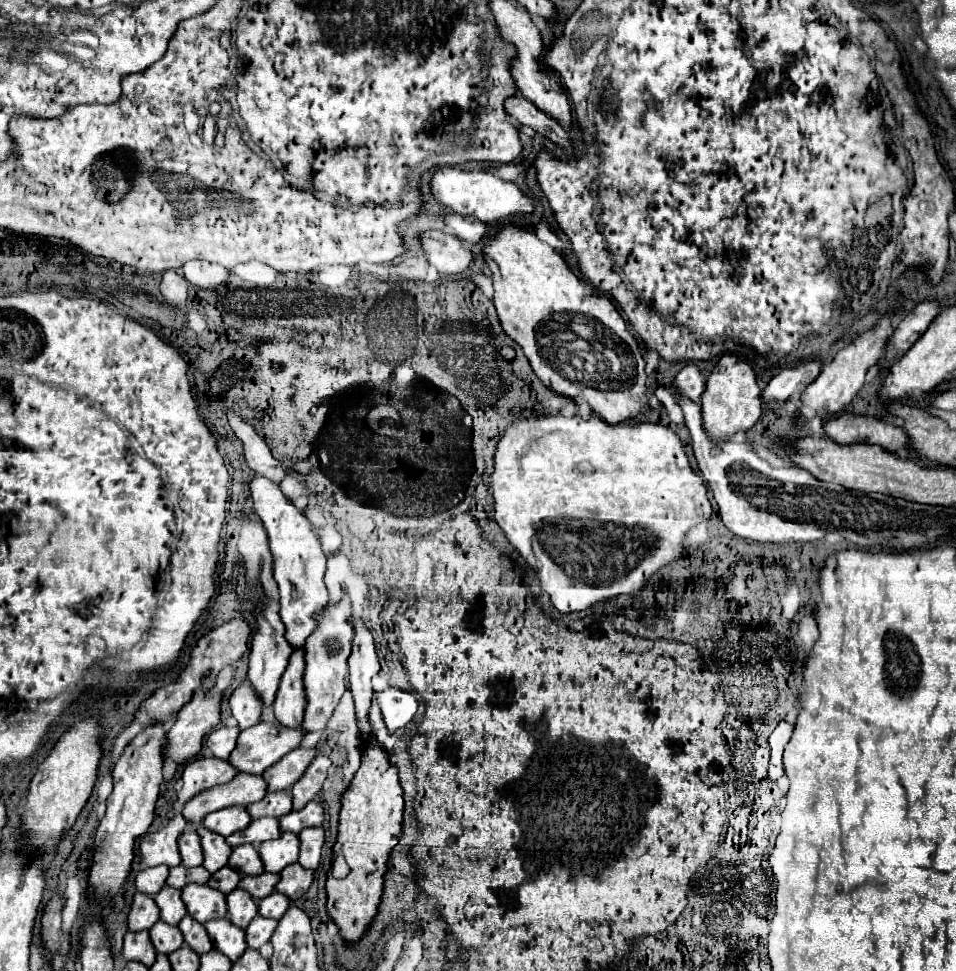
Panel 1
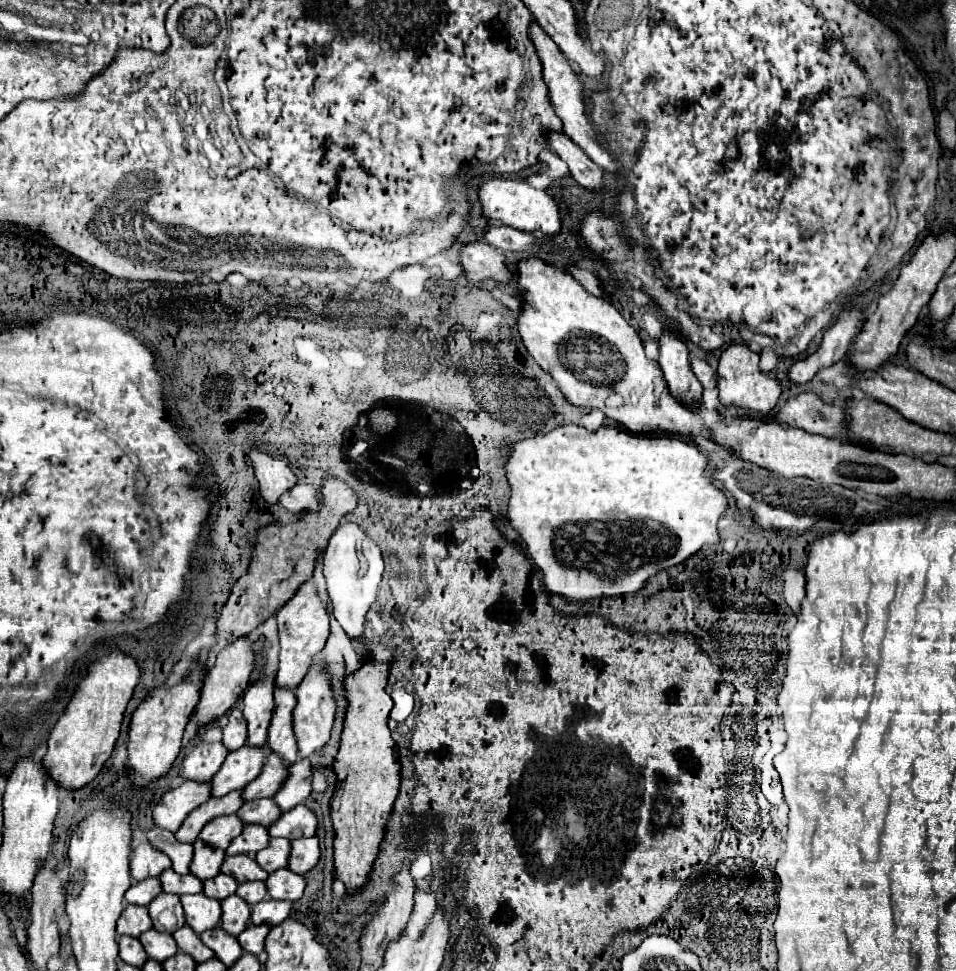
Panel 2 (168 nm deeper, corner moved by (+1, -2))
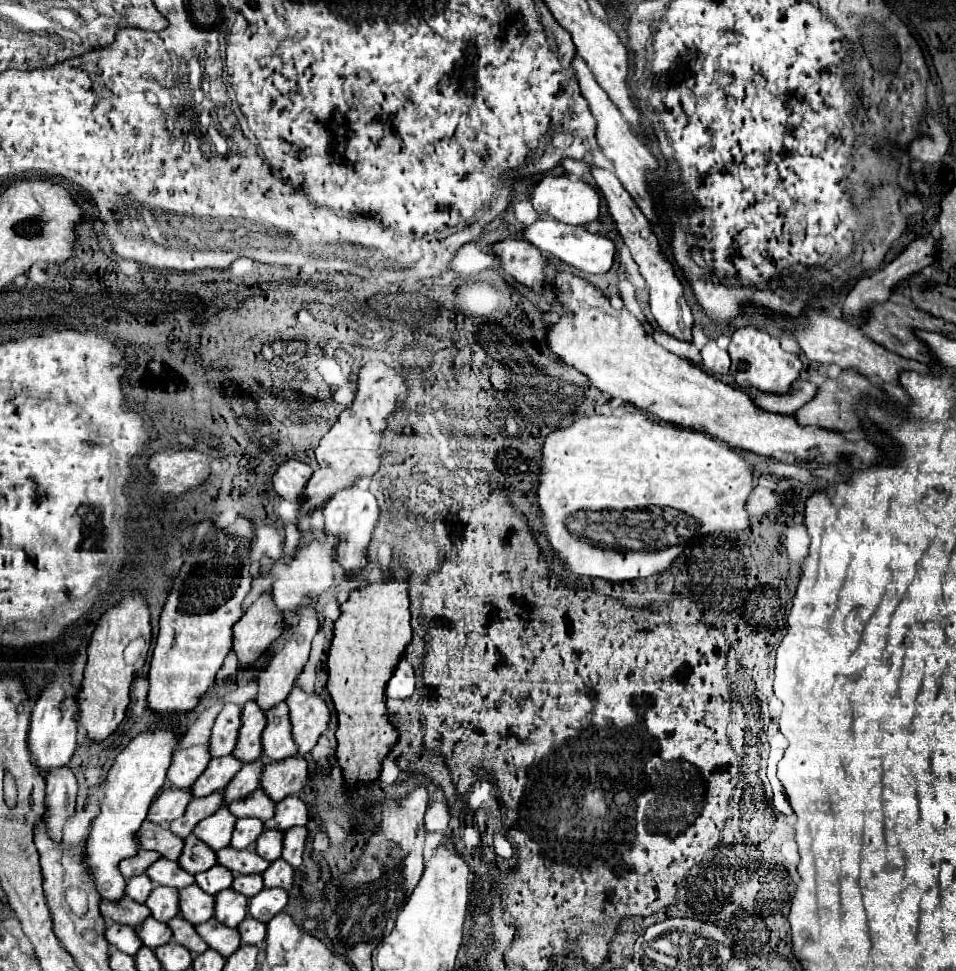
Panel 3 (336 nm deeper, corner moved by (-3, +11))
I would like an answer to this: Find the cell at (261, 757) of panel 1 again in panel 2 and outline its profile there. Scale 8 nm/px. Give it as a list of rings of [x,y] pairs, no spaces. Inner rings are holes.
[[[245,745],[241,751],[229,753],[221,769],[211,779],[211,797],[223,797],[231,791],[243,789],[245,783],[253,781],[261,773],[261,763],[265,763],[267,753],[271,753],[267,747],[253,751]]]

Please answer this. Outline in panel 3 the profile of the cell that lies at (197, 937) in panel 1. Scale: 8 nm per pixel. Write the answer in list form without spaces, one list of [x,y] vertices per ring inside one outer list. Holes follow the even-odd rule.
[[[175,916],[171,922],[169,922],[169,928],[173,930],[173,940],[181,946],[185,946],[187,950],[191,952],[205,952],[209,946],[207,942],[197,934],[195,926],[191,922],[187,922],[183,916]]]

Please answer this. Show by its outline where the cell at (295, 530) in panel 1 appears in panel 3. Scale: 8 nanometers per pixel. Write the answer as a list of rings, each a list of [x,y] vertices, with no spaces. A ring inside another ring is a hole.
[[[295,610],[295,634],[289,638],[289,642],[283,646],[283,650],[279,650],[271,662],[267,664],[267,668],[259,674],[259,692],[257,692],[257,702],[263,710],[269,710],[271,706],[275,706],[277,702],[285,700],[291,692],[291,688],[295,686],[295,680],[299,676],[299,672],[303,670],[307,658],[309,658],[309,652],[311,652],[311,640],[313,636],[317,634],[319,630],[319,620],[313,616],[313,618],[305,618],[299,610]]]

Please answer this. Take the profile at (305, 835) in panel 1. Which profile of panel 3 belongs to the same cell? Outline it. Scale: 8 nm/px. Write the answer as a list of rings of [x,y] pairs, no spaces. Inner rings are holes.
[[[297,826],[297,828],[289,828],[283,840],[283,858],[293,866],[299,868],[303,862],[303,848],[305,848],[305,840],[307,840],[309,832],[305,826]]]

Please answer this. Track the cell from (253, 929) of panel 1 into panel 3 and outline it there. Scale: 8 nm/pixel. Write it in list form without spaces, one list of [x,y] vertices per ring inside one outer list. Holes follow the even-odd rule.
[[[247,916],[247,918],[239,924],[239,932],[241,932],[241,942],[243,942],[243,944],[261,944],[261,942],[265,940],[267,924],[257,922],[255,918]]]

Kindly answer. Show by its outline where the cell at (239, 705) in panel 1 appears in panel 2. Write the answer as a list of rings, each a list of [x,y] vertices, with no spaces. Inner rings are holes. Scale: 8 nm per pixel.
[[[233,707],[227,719],[229,723],[223,727],[223,745],[227,751],[237,751],[241,745],[245,745],[245,719],[241,715],[241,709]]]

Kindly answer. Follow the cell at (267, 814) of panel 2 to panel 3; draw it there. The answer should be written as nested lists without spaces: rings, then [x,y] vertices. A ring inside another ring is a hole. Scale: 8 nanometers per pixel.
[[[257,788],[247,798],[231,802],[229,810],[237,818],[261,818],[265,822],[265,820],[269,820],[275,814],[275,802],[265,794],[265,790]]]

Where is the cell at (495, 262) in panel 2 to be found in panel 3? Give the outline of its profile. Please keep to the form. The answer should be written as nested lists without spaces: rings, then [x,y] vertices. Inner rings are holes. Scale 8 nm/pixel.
[[[499,240],[491,244],[491,252],[501,260],[501,268],[511,274],[517,282],[539,292],[543,282],[543,266],[547,258],[525,240]]]

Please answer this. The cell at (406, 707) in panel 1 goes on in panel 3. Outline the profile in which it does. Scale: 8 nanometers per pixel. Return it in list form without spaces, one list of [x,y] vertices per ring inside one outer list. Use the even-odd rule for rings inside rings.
[[[401,660],[391,676],[391,680],[387,682],[387,696],[389,698],[399,698],[405,700],[415,692],[415,674],[413,668],[407,660]]]

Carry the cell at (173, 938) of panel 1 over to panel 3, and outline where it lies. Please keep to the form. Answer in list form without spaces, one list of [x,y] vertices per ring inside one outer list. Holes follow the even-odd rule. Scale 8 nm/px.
[[[149,916],[149,918],[147,918],[143,924],[139,924],[135,930],[137,930],[139,938],[143,940],[143,944],[149,946],[149,948],[163,946],[163,944],[167,944],[167,942],[173,938],[173,932],[169,930],[169,926],[163,924],[163,922],[157,922],[153,916]]]

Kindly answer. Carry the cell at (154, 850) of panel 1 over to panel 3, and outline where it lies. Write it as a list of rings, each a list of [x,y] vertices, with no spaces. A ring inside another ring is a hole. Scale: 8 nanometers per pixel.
[[[141,850],[137,856],[123,860],[119,864],[119,870],[121,870],[121,874],[125,874],[125,878],[131,878],[135,874],[143,874],[157,858],[161,858],[161,856],[153,854],[151,850]]]

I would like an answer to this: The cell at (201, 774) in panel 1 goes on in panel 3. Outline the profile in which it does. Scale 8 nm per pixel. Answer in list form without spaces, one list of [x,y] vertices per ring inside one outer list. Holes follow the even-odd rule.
[[[189,788],[187,790],[163,790],[155,796],[155,800],[151,802],[147,820],[153,820],[155,824],[163,824],[167,826],[169,822],[173,822],[175,818],[181,818],[185,814],[185,808],[189,804]]]

